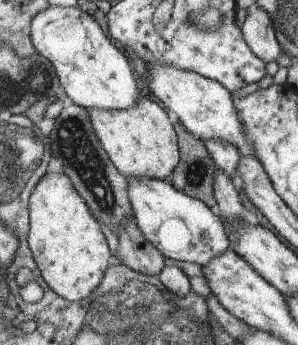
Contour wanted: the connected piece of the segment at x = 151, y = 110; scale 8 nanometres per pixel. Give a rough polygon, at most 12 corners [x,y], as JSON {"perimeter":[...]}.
{"perimeter":[[145,95],[88,110],[103,150],[128,178],[177,167],[177,132]]}

